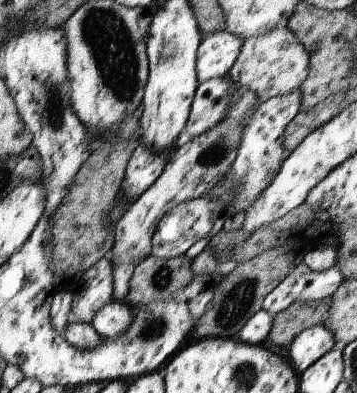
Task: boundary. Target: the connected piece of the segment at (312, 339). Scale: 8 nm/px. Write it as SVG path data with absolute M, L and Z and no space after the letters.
M322 324L302 331L289 346L290 367L301 375L310 365L336 347L334 337Z

